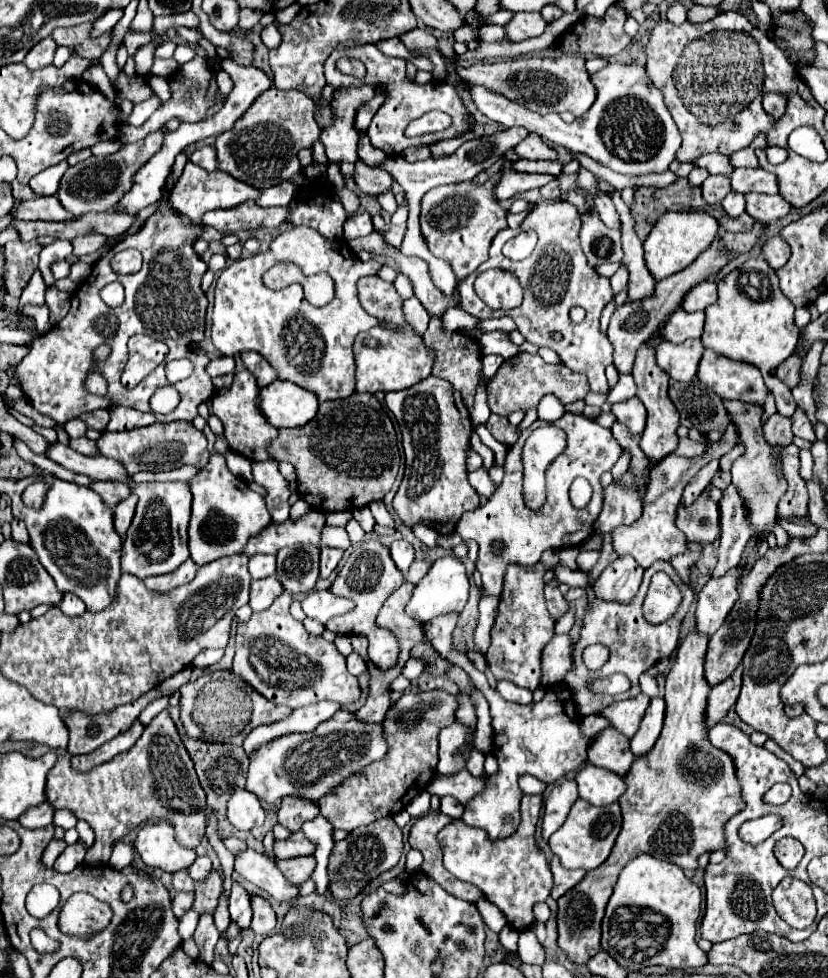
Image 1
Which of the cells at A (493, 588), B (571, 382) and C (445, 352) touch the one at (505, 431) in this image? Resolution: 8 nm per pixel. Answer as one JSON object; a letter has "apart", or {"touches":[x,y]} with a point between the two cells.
{"A":{"touches":[516,440]},"B":{"touches":[499,414]},"C":"apart"}

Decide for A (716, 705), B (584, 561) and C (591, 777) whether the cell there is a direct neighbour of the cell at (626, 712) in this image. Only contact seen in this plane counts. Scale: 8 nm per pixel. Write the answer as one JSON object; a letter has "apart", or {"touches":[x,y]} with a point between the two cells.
{"A":"apart","B":"apart","C":"apart"}

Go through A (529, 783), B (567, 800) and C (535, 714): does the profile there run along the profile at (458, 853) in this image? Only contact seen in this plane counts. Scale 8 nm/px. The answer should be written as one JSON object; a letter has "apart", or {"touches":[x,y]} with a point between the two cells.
{"A":{"touches":[533,794]},"B":{"touches":[543,802]},"C":{"touches":[487,832]}}

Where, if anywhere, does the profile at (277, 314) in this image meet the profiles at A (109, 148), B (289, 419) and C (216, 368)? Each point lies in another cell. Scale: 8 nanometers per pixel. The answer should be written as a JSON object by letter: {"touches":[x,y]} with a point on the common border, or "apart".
{"A":"apart","B":{"touches":[302,388]},"C":{"touches":[224,355]}}

